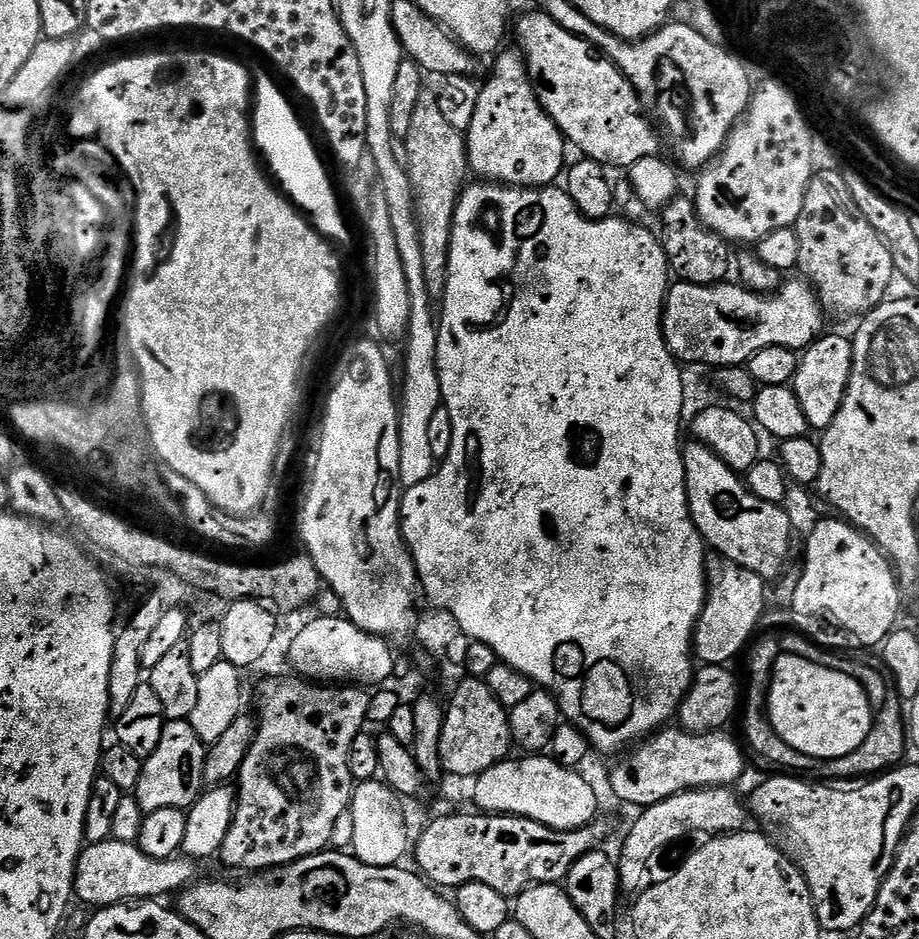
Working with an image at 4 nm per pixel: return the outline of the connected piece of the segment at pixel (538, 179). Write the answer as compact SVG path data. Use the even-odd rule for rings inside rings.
M501 51L495 57L496 69L492 77L483 82L479 89L480 97L477 110L474 111L473 121L466 131L468 149L468 167L477 177L488 182L511 184L514 188L547 188L555 185L561 179L566 168L564 148L566 141L560 128L549 118L546 110L536 101L536 89L532 86L532 79L528 77L528 69L524 67L524 57L519 51Z

